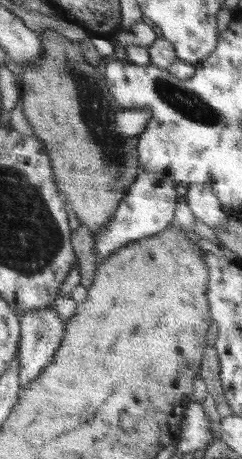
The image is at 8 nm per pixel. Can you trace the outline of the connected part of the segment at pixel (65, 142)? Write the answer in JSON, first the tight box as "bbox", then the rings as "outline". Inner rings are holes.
{"bbox":[23,28,154,235],"outline":[[[47,28],[41,32],[45,44],[44,56],[23,72],[24,111],[39,139],[47,143],[54,163],[57,185],[68,207],[73,209],[81,225],[90,227],[96,235],[117,217],[121,203],[144,172],[140,165],[140,138],[147,131],[154,114],[147,109],[126,110],[116,100],[104,75],[90,65],[79,41]]]}

